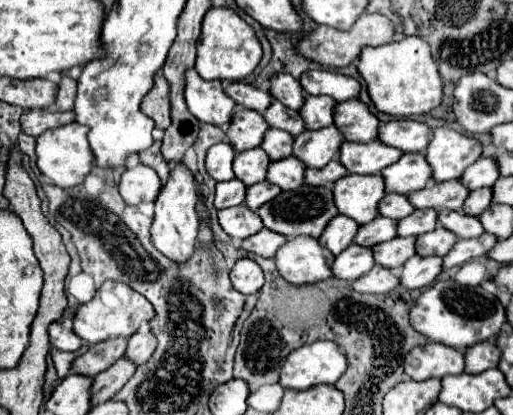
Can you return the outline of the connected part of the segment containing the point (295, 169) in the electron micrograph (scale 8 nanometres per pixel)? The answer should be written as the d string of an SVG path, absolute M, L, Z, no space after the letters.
M294 156L286 158L286 160L278 160L272 162L268 168L268 182L280 186L282 190L290 190L290 188L300 188L304 184L304 172L306 172L306 164L302 160L294 160Z

